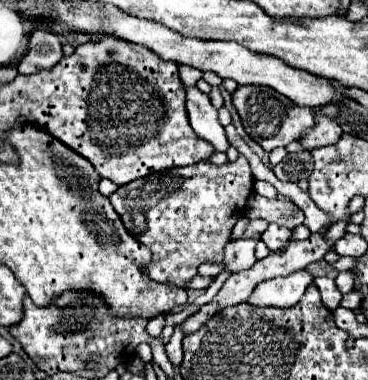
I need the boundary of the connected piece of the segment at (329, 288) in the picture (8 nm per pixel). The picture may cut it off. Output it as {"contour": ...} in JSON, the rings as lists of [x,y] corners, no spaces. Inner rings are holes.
{"contour":[[[317,277],[317,279],[315,279],[315,285],[317,285],[319,291],[321,291],[321,301],[323,301],[323,305],[329,307],[329,311],[335,311],[335,309],[339,307],[339,303],[341,303],[341,293],[339,293],[335,281],[329,279],[329,277]]]}

